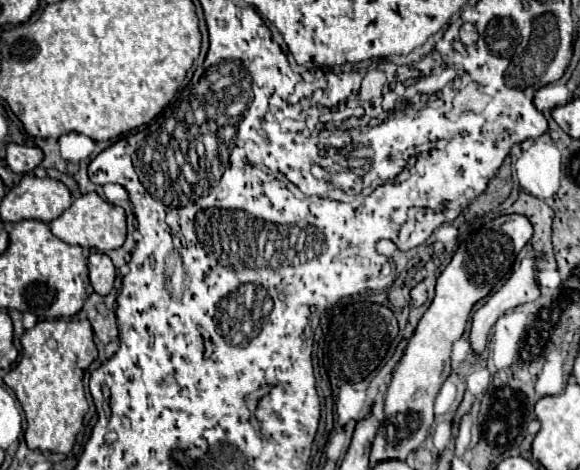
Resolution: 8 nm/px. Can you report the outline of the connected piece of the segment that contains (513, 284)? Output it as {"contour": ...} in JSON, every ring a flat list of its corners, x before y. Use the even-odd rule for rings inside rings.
{"contour":[[529,253,521,261,521,267,509,277,509,281,495,295,491,295,483,307,475,311,471,323,471,347,475,353,481,353,485,349,491,327,505,311,521,303,535,301,539,297,535,281,535,265,533,265,535,257,537,257,535,253]]}

